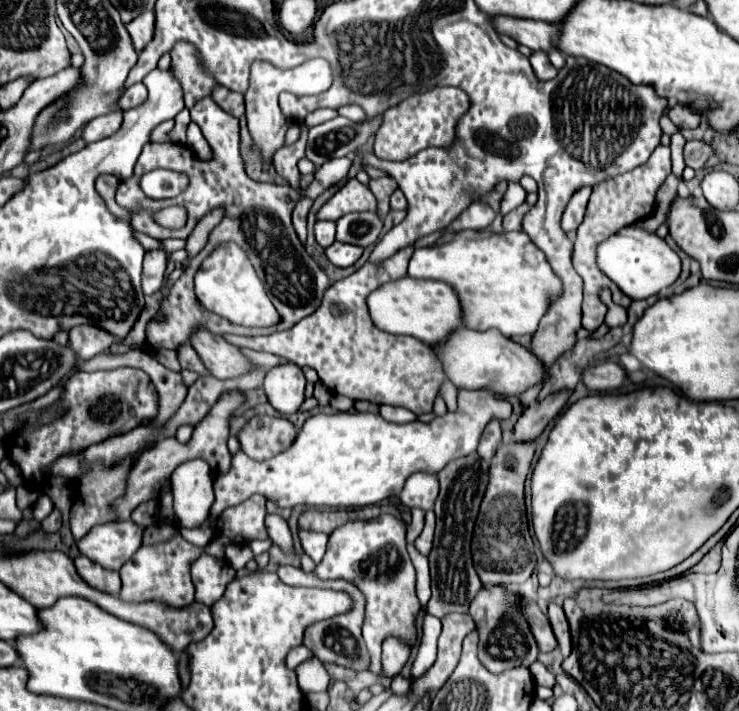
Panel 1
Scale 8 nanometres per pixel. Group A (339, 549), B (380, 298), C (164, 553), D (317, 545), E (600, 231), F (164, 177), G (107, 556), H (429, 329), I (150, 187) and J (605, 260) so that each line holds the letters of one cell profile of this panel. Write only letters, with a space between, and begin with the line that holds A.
A
B H
C
D
E
F I
G
J

